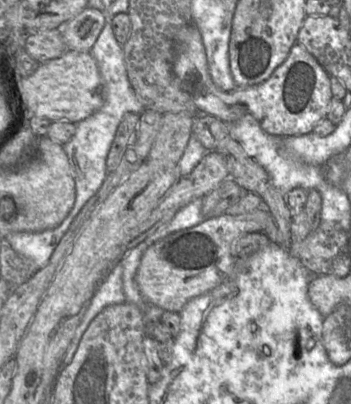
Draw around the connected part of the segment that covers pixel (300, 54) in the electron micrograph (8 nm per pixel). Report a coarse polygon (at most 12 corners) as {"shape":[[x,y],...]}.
{"shape":[[191,22],[173,73],[199,111],[253,116],[270,135],[326,118],[330,76],[295,43],[260,84],[223,91]]}

